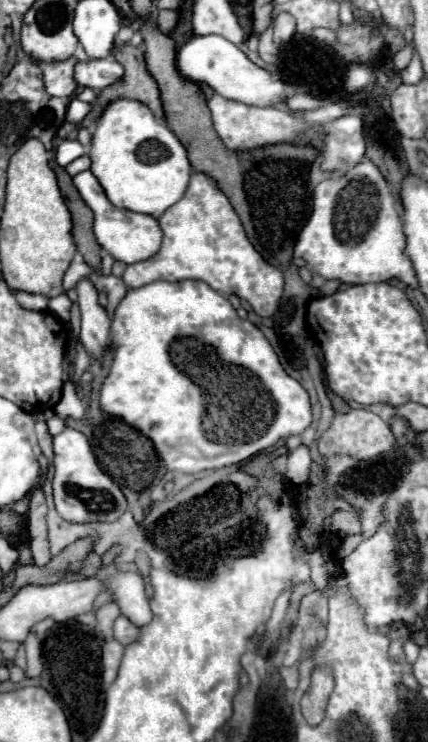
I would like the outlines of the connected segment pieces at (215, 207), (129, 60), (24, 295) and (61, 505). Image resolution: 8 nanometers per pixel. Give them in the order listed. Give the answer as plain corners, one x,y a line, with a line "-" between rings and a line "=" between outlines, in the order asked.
194,172
190,176
186,194
158,218
158,224
164,234
162,246
152,258
126,268
122,276
126,290
136,290
156,280
202,280
216,292
222,290
248,300
258,316
276,312
284,288
282,272
266,264
254,250
232,204
206,174
=
122,44
122,46
114,46
112,56
122,62
124,66
124,76
122,82
116,82
114,86
108,86
104,90
98,92
96,100
92,102
92,112
84,118
82,126
90,126
94,124
94,120
102,114
104,106
116,98
130,98
130,100
138,100
142,104
146,104
154,116
164,122
164,112
162,112
162,104
160,104
160,96
158,96
158,86
154,82
154,78
150,76
146,62
144,62
144,54
140,52
140,48
132,46
132,44
=
16,292
16,300
28,308
28,310
48,310
48,298
44,294
28,294
28,292
=
66,428
54,436
54,506
56,512
72,524
116,522
126,510
128,502
118,484
100,470
86,436
74,428

